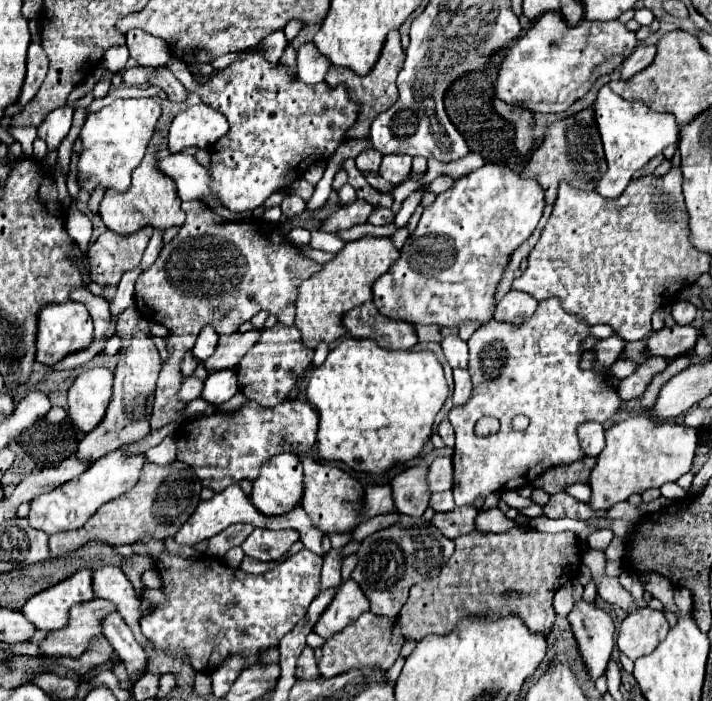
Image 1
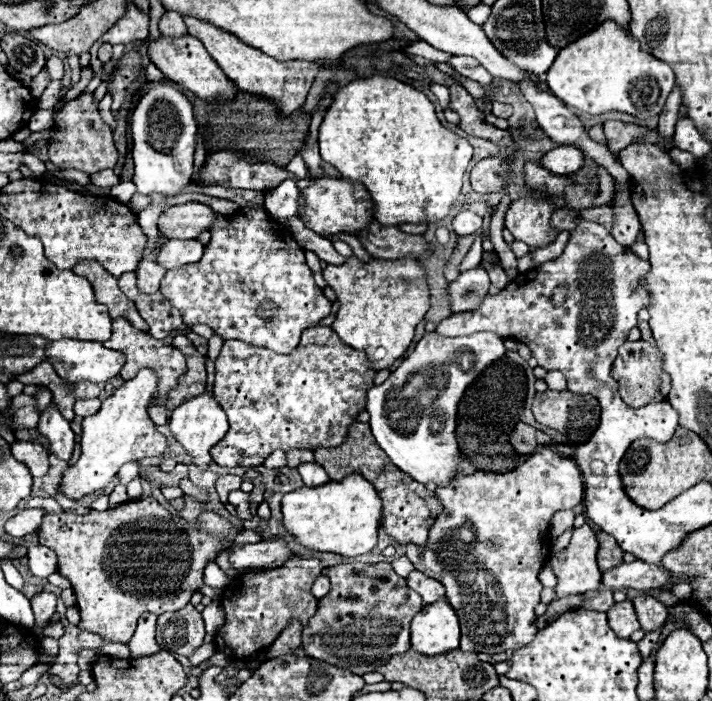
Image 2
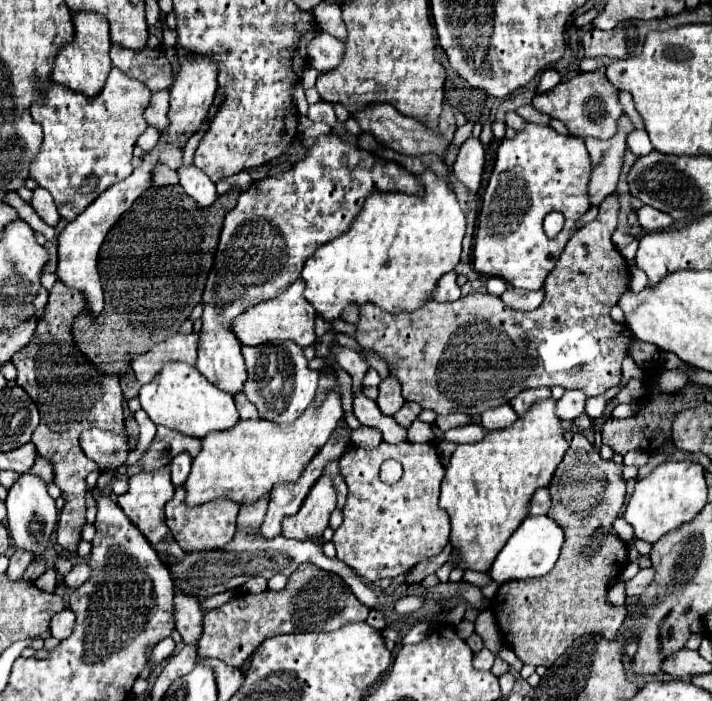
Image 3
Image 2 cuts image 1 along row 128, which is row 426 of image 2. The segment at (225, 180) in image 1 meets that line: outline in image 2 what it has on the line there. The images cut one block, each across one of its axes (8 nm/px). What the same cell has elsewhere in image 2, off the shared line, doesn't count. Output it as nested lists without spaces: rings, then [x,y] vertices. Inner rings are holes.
[[[314,326],[302,332],[300,344],[292,354],[276,354],[238,340],[224,340],[216,360],[214,398],[222,404],[230,428],[226,436],[210,450],[212,460],[224,468],[262,466],[274,450],[314,450],[338,446],[346,438],[348,426],[366,406],[366,392],[374,386],[374,370],[370,370],[366,354],[346,346],[328,326]]]

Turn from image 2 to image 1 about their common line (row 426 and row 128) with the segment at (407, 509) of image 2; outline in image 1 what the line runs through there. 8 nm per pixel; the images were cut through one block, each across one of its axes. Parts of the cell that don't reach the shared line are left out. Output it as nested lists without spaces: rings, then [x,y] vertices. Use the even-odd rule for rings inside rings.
[[[394,30],[388,34],[386,38],[386,44],[384,44],[384,50],[374,66],[374,70],[368,74],[368,76],[358,76],[358,74],[350,74],[350,70],[344,70],[344,68],[330,68],[330,72],[326,74],[326,84],[330,88],[336,88],[336,86],[346,86],[348,90],[348,96],[352,102],[356,102],[360,106],[360,116],[358,120],[354,122],[354,126],[346,132],[346,140],[350,138],[368,138],[370,136],[370,124],[372,120],[378,116],[378,112],[384,112],[388,110],[396,100],[398,100],[398,90],[396,90],[396,76],[398,72],[402,70],[402,62],[404,62],[404,48],[400,44],[400,34]]]

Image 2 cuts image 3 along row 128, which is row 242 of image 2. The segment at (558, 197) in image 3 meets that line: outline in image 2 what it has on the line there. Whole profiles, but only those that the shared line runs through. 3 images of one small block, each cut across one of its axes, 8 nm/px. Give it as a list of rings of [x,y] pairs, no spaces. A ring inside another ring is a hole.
[[[526,196],[514,200],[506,212],[506,228],[516,240],[526,242],[532,248],[546,248],[560,234],[560,230],[550,228],[554,210],[556,206],[548,198]]]

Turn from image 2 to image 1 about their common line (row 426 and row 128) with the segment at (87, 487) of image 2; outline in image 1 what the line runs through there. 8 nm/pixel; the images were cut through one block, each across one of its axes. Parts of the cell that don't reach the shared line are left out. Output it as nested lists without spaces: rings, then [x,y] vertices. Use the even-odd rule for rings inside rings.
[[[154,98],[114,100],[102,110],[92,112],[80,132],[82,152],[78,158],[78,186],[86,192],[104,188],[124,194],[130,188],[132,172],[140,166],[146,154],[160,116],[160,104]]]

